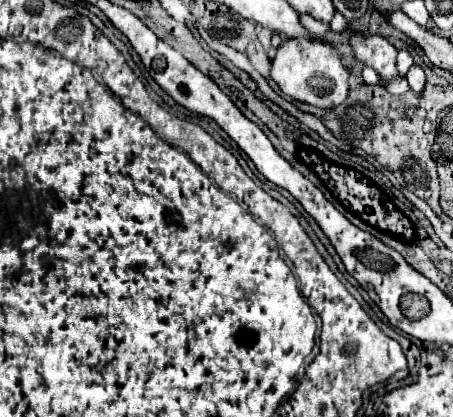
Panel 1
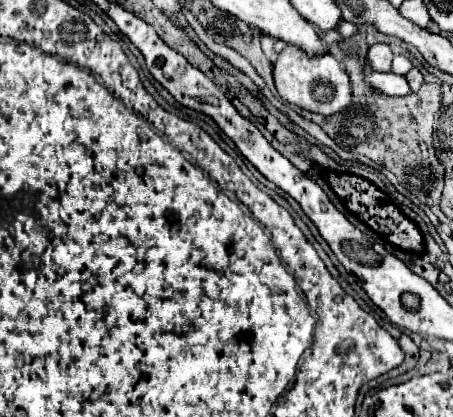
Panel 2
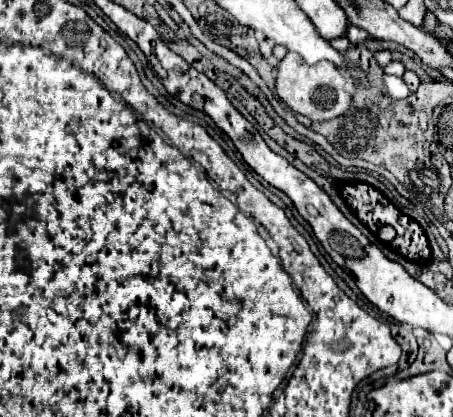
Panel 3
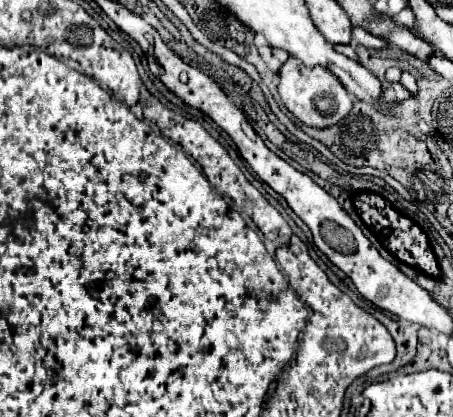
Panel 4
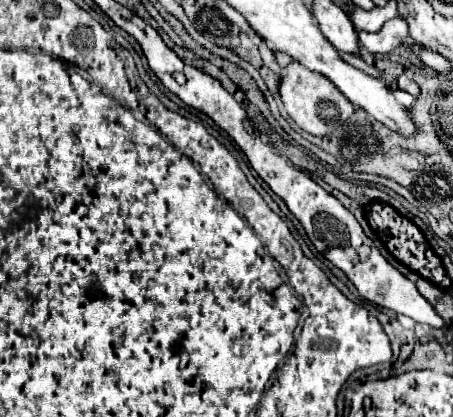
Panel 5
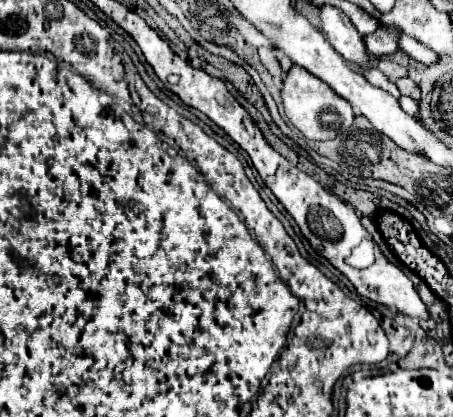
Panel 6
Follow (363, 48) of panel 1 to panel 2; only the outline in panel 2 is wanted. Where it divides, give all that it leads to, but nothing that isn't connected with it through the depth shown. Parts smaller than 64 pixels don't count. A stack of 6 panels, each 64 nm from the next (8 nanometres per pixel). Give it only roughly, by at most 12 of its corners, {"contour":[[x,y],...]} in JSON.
{"contour":[[372,44],[366,52],[368,64],[378,72],[392,70],[388,44]]}

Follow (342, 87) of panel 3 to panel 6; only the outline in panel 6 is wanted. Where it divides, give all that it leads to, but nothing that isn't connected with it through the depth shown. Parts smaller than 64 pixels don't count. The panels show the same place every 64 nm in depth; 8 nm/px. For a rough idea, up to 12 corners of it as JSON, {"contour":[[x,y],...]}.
{"contour":[[300,66],[284,72],[288,120],[308,140],[332,140],[352,106]]}

